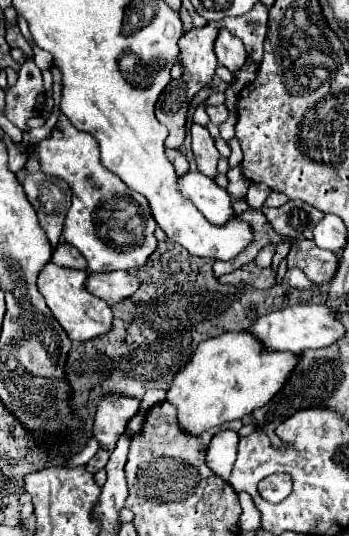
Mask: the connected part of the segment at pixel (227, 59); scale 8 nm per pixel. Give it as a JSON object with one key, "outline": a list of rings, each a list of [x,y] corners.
{"outline":[[[222,27],[220,35],[216,39],[216,57],[218,57],[220,65],[224,65],[228,71],[236,73],[238,69],[242,69],[248,55],[246,55],[240,39],[236,39],[228,29]]]}

